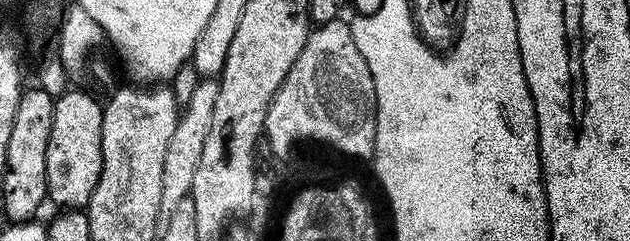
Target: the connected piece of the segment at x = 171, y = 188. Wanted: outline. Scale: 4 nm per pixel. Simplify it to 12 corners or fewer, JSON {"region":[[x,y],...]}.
{"region":[[200,79],[165,150],[160,217],[191,195],[218,79]]}

